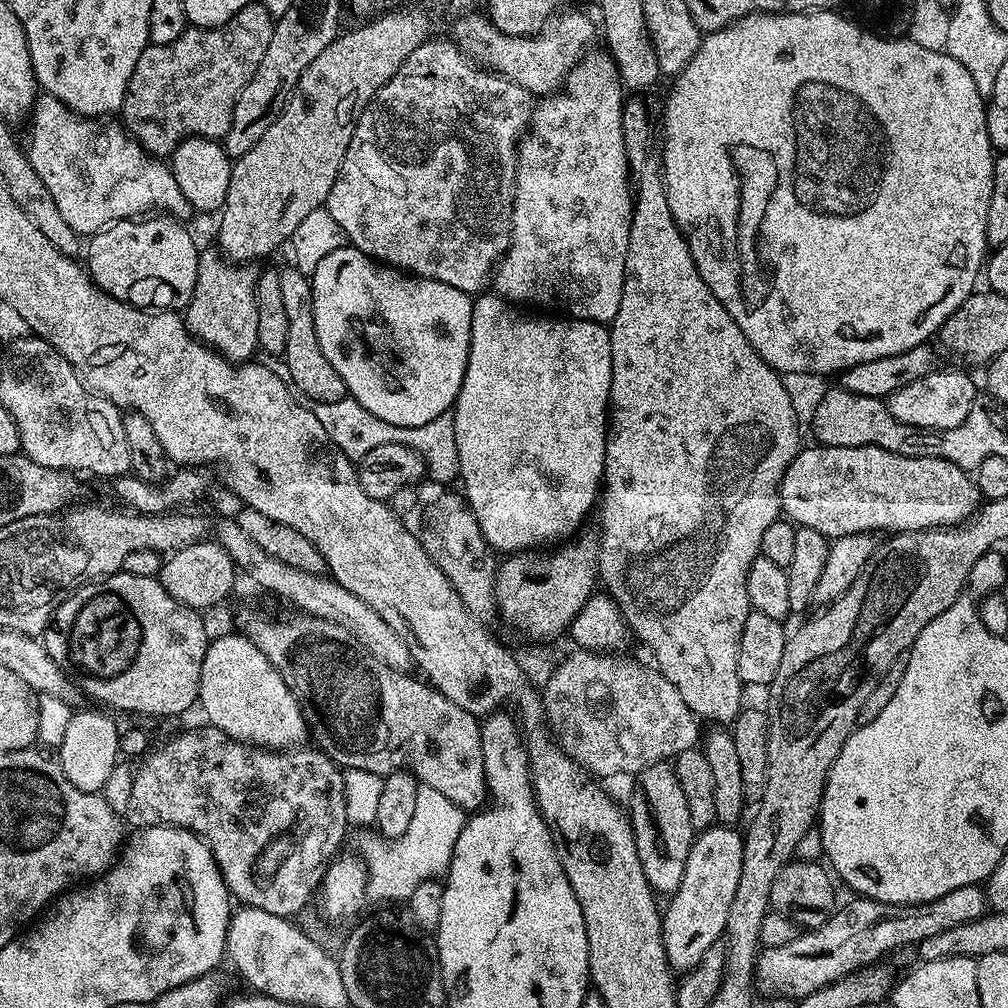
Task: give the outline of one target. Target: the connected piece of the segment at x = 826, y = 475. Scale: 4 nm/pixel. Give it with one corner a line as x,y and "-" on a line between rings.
876,446
853,448
801,447
780,483
783,515
801,528
818,530
829,538
850,534
895,534
925,532
928,528
954,528
973,519
982,497
975,479
954,462
940,458
918,458
894,454

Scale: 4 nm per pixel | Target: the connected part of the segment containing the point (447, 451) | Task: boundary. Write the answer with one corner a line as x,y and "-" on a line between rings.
273,359
270,367
274,374
278,374
278,378
282,378
282,382
290,390
290,394
294,394
296,401
306,406
306,410
310,410
310,414
314,414
318,422
322,422
322,427
326,434
330,434
334,446
338,446
338,450
342,450
342,454
346,454
349,460
360,461
363,456
370,454
370,450
374,450
374,446
401,444
420,455
429,481
437,480
438,483
444,484
440,486
448,486
451,485
448,483
452,479
455,481
459,477
458,442
454,442
454,418
451,411
438,414
438,418
434,418
434,422
426,422
426,426
394,426
390,422
382,422
382,418
374,418
374,414
370,414
370,410
366,410
366,406
362,406
357,400
345,398
327,404
310,398
294,384
290,368
283,359

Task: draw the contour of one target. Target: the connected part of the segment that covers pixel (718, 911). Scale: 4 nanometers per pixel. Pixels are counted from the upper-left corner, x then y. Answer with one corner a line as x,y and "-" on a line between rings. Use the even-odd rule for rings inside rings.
713,826
705,828
693,839
692,849
686,858
686,870
682,874
682,882
678,890
673,892
667,901
668,909
662,912
660,929
664,935
664,949
668,959
668,967
676,974
687,974
702,962
702,954
710,950
710,946
721,943
720,935
728,928
730,918
730,902
734,902
734,894
742,878
742,862
746,855
746,840
736,833
732,826

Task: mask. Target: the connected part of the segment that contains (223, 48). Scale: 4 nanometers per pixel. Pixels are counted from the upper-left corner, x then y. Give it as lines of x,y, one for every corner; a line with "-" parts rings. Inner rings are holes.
249,2
245,8
238,10
230,22
217,28
198,28
189,26
174,42
169,44
149,44
130,74
128,93
124,96
122,109
123,127
129,136
133,136
144,151
157,157
171,157
172,152
188,136
205,136
207,140
220,140
230,130
234,118
234,102
238,94
254,78
266,46
270,46
274,17
268,12
263,2

